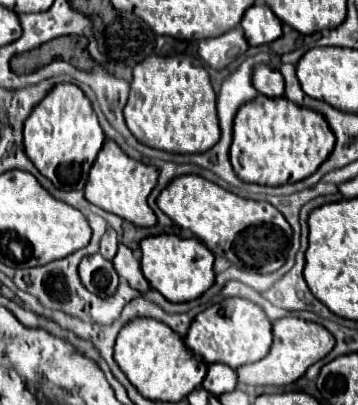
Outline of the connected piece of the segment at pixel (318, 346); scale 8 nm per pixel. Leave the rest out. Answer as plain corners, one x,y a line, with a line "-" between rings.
279,318
273,322
273,344
265,358
253,364
245,364
237,370
237,378
251,386
285,386
295,382
305,370
317,360
325,358
335,346
335,338
321,324
299,320
299,318

